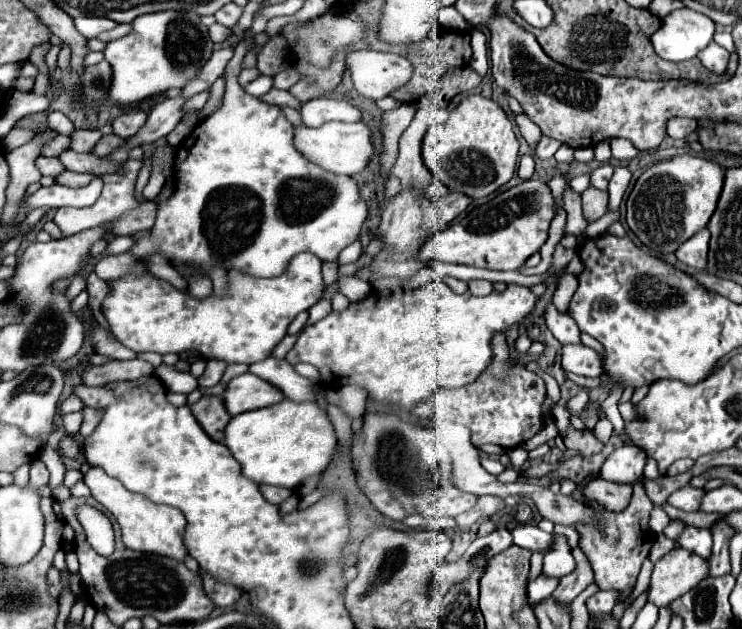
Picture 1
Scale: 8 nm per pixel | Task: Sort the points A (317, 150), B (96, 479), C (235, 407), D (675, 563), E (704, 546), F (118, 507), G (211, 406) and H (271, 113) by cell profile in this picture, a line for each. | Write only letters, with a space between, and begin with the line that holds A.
A
B F
C
D
E
G
H

